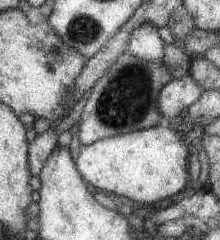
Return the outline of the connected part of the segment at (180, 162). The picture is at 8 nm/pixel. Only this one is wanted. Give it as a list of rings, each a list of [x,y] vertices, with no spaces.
[[[150,126],[81,146],[76,158],[79,174],[93,188],[113,192],[142,204],[153,204],[157,200],[177,194],[187,178],[187,148],[173,132],[165,126]]]

